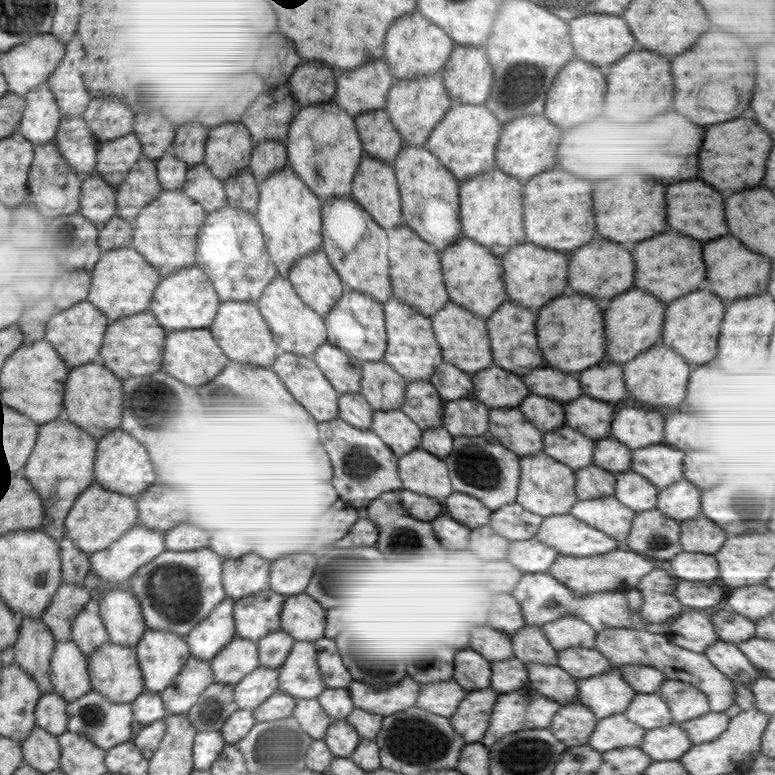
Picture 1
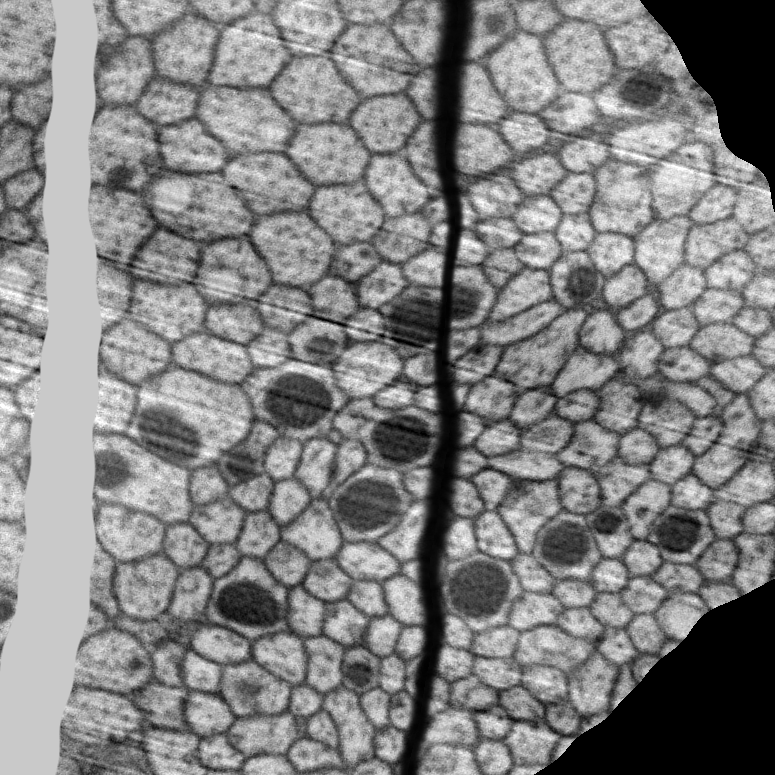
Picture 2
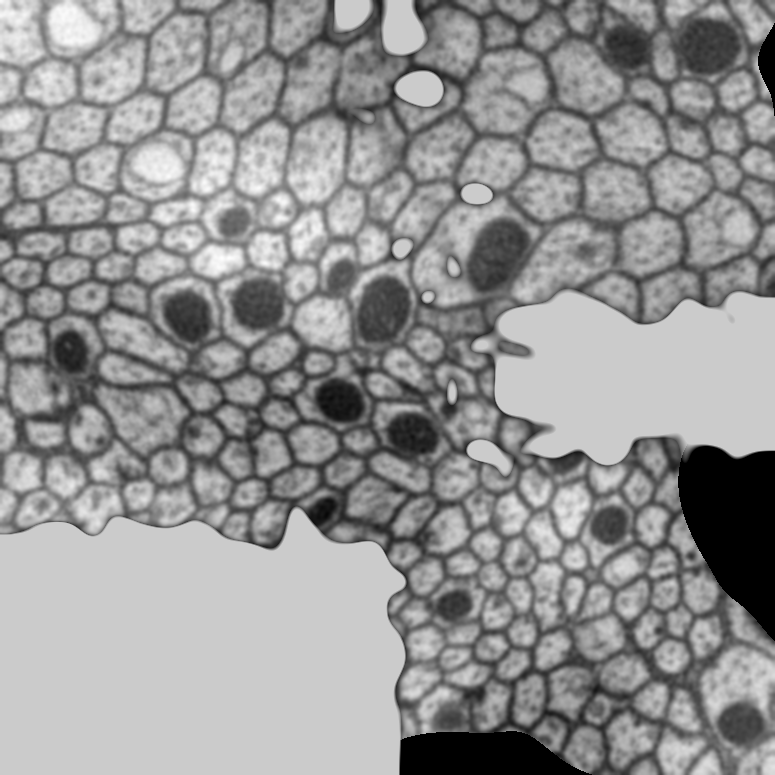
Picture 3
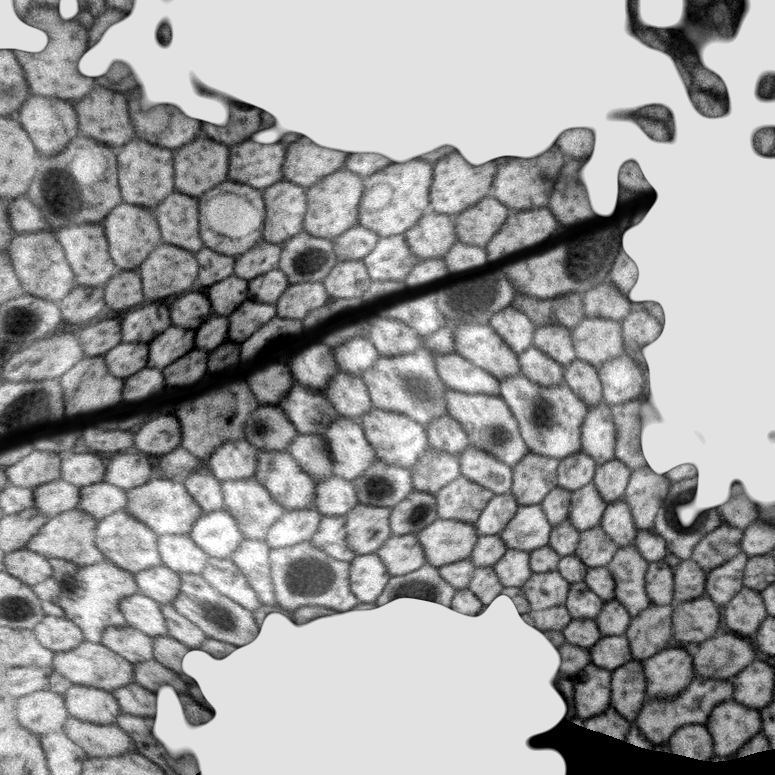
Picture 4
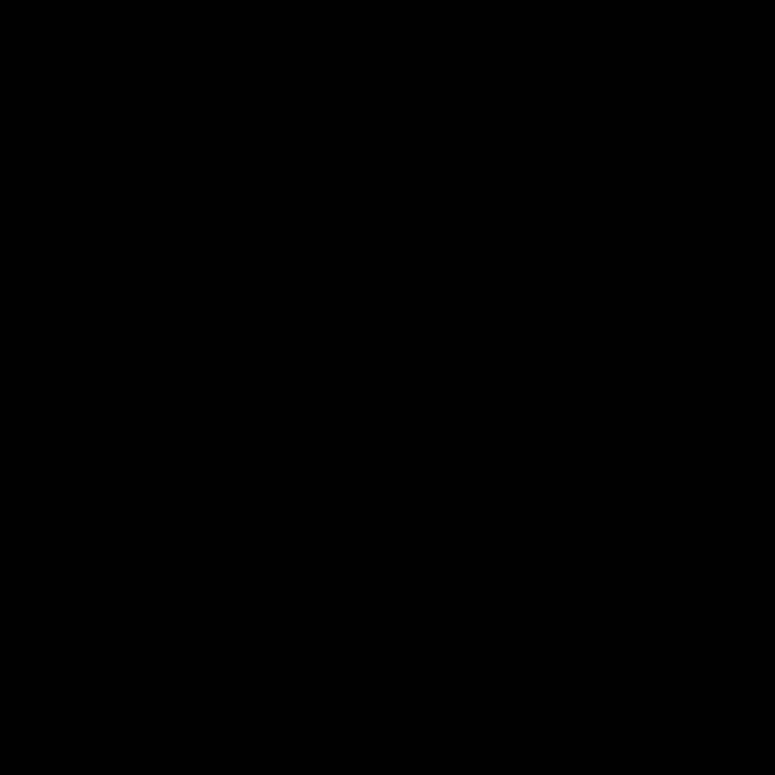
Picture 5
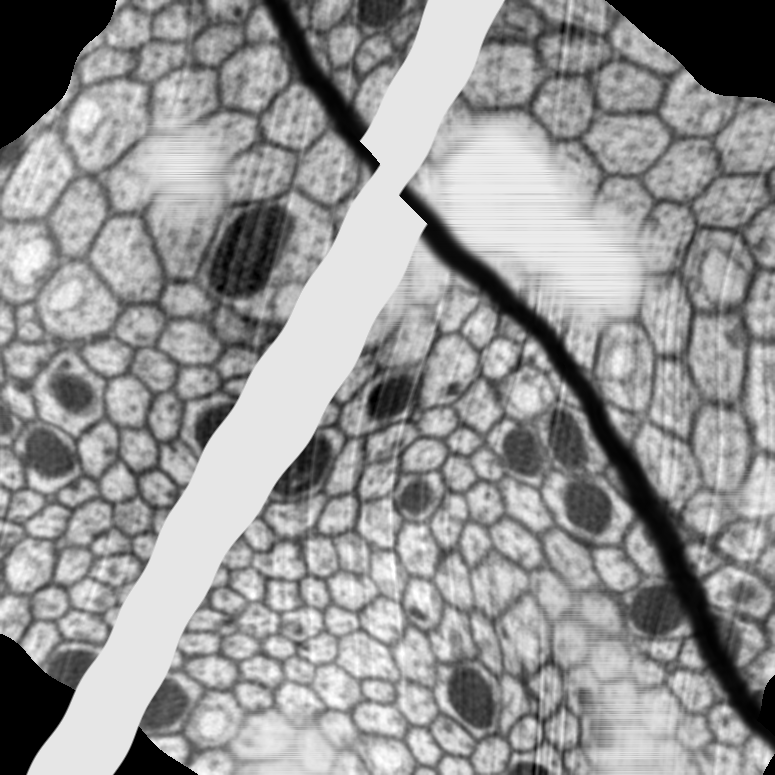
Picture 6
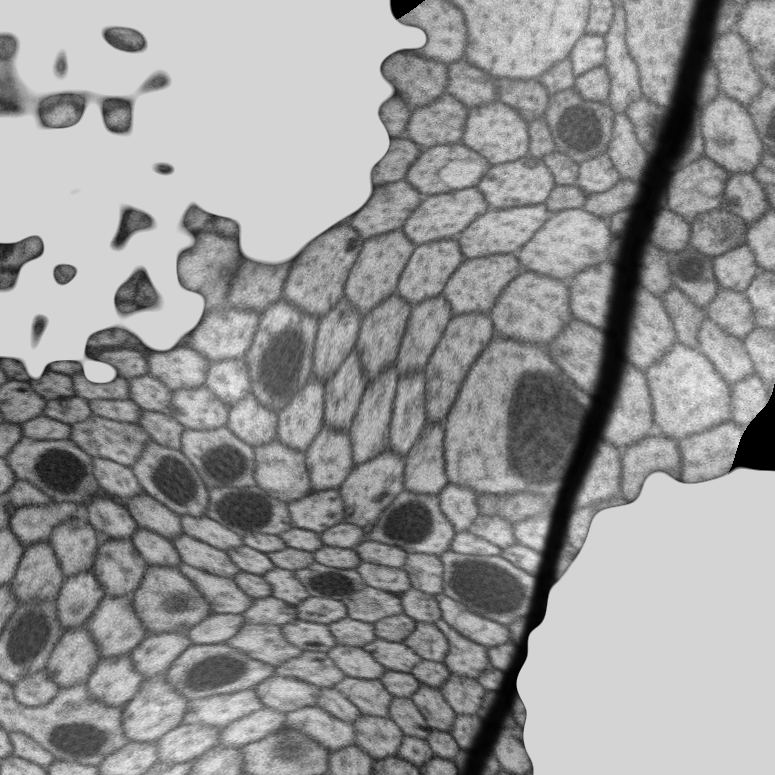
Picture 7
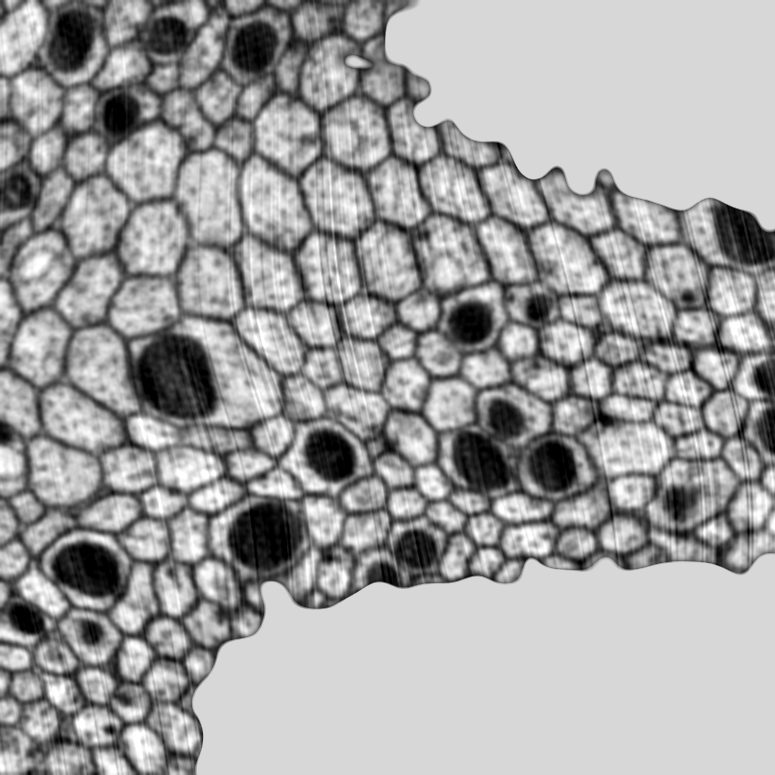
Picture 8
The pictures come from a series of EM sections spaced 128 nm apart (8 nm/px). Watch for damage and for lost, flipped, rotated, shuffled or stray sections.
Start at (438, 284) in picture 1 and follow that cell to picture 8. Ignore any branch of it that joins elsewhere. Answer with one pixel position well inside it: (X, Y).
(394, 187)

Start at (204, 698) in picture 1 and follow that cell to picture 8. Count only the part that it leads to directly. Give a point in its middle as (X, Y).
(201, 666)

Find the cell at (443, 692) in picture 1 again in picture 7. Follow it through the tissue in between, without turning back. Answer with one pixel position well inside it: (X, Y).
(357, 663)

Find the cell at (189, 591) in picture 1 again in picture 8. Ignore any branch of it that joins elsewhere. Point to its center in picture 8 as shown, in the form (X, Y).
(146, 542)

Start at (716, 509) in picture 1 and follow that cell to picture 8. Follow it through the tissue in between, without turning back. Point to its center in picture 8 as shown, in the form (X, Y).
(723, 413)

